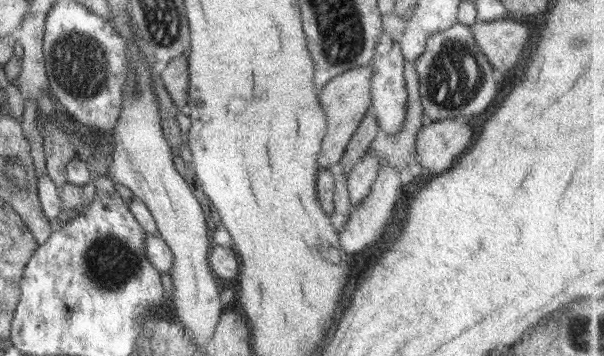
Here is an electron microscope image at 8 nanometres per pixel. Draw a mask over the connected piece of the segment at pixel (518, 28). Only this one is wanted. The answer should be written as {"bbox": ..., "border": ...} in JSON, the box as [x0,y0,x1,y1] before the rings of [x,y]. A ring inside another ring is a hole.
{"bbox":[471,17,530,76],"border":[[[507,17],[490,22],[477,21],[471,29],[475,41],[490,64],[500,70],[500,76],[520,60],[530,36],[530,28],[526,22],[516,22]]]}

